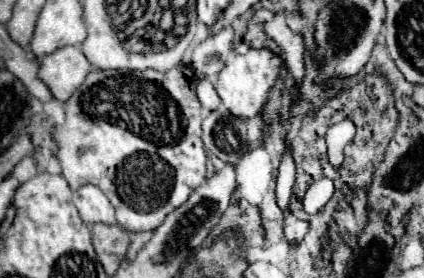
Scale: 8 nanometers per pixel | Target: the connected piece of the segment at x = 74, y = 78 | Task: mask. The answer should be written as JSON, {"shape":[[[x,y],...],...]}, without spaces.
{"shape":[[[64,46],[40,60],[38,78],[50,88],[54,100],[68,100],[92,70],[78,46]]]}

